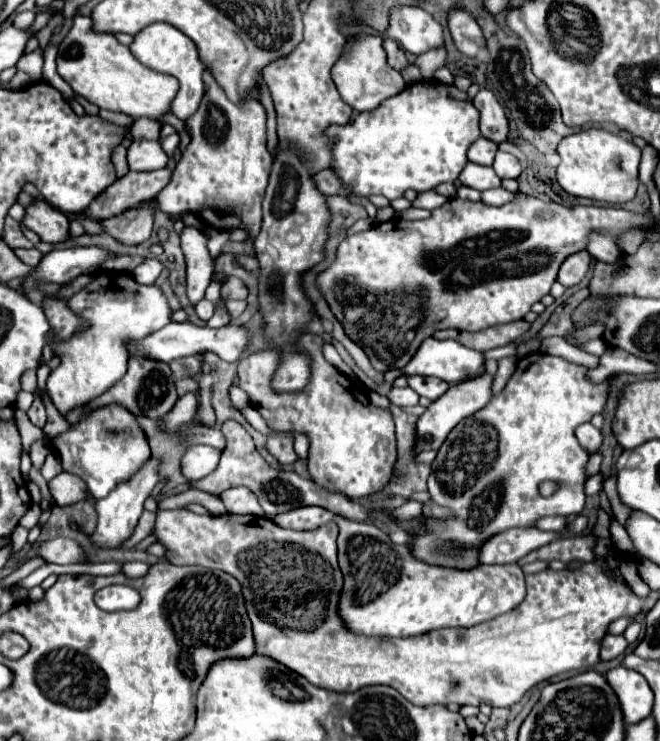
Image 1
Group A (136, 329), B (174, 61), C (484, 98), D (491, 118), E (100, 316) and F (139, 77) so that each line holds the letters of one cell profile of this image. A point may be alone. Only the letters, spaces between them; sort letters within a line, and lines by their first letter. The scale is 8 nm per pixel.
A E
B
C D
F

